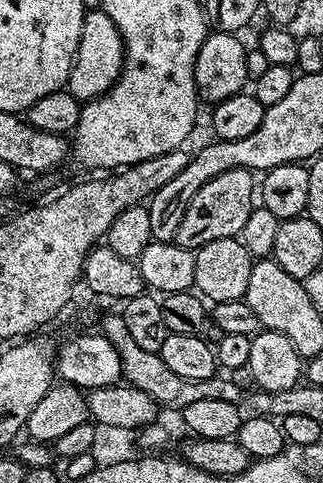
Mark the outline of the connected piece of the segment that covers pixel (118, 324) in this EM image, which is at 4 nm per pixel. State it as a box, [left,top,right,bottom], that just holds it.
[101,311,243,411]

